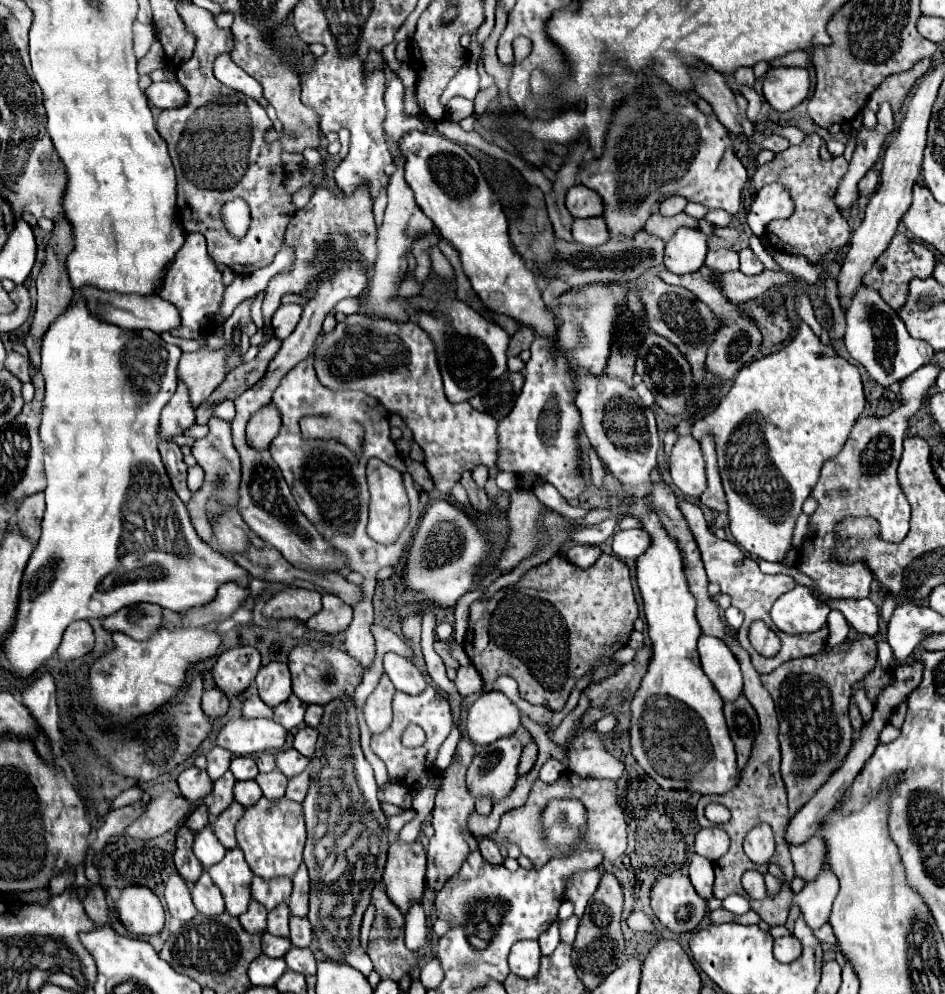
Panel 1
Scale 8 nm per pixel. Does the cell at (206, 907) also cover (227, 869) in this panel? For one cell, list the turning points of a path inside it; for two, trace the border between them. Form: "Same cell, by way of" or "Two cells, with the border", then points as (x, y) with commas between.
Two cells, with the border (207, 869), (207, 873), (212, 877), (212, 880), (216, 883), (216, 886), (220, 889), (221, 895), (224, 897), (225, 911)

